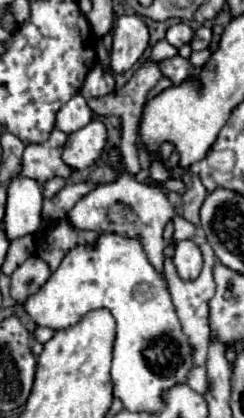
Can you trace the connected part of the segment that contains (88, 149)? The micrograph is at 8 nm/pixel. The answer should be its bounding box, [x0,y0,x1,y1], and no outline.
[62,120,106,170]

